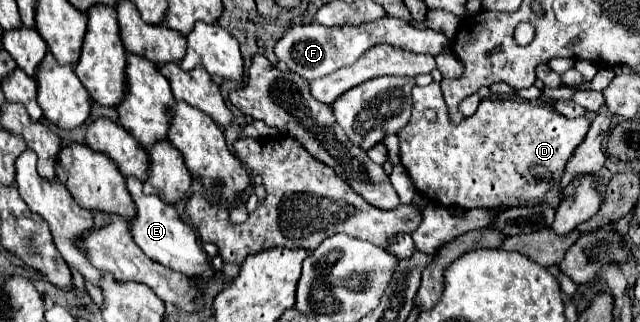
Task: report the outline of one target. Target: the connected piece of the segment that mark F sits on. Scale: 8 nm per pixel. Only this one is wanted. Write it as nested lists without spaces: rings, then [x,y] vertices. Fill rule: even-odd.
[[[381,18],[363,26],[331,26],[331,28],[321,24],[303,24],[289,28],[281,36],[281,40],[275,44],[275,56],[291,72],[303,76],[305,80],[311,80],[353,64],[365,50],[369,50],[375,44],[391,44],[407,52],[437,56],[445,52],[445,48],[451,44],[451,38],[447,38],[443,32],[437,30],[419,30],[401,18]]]

